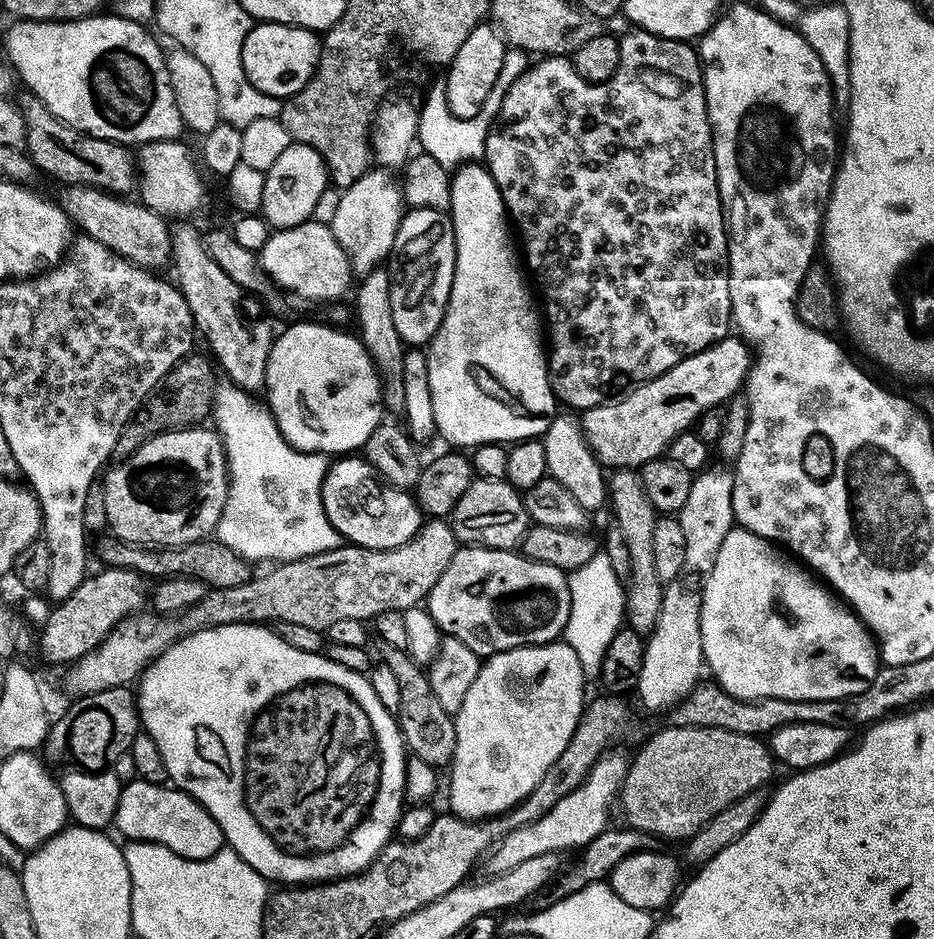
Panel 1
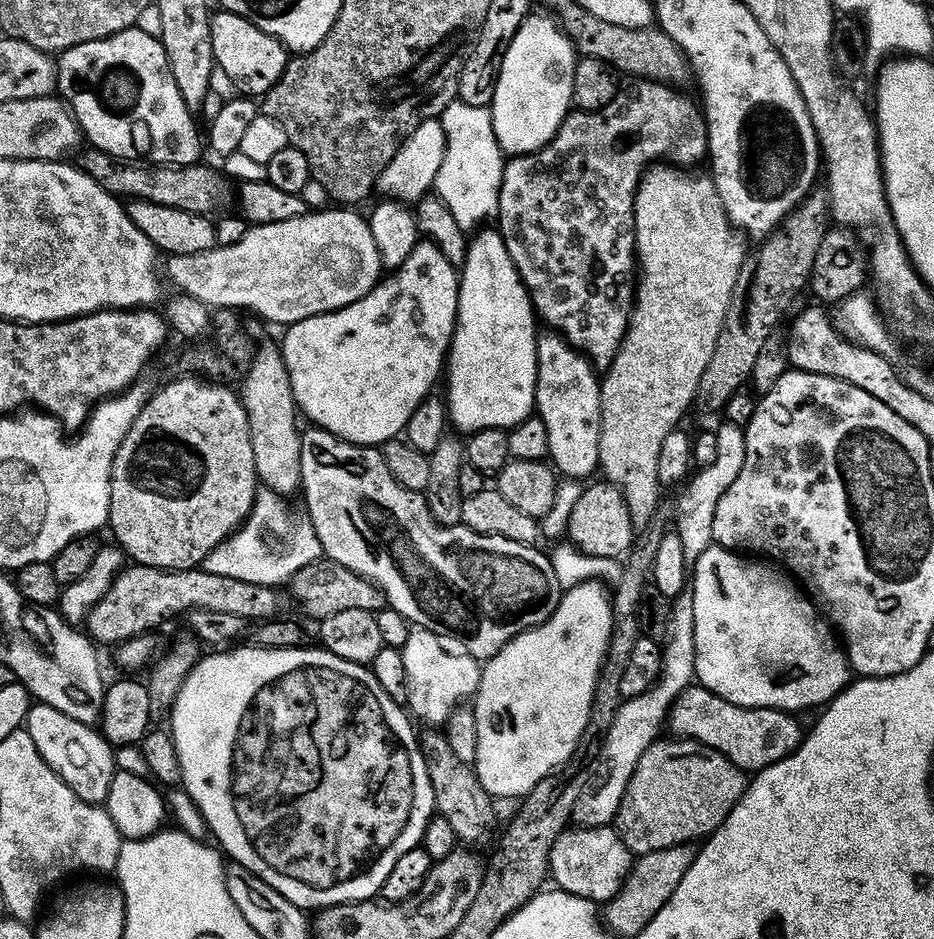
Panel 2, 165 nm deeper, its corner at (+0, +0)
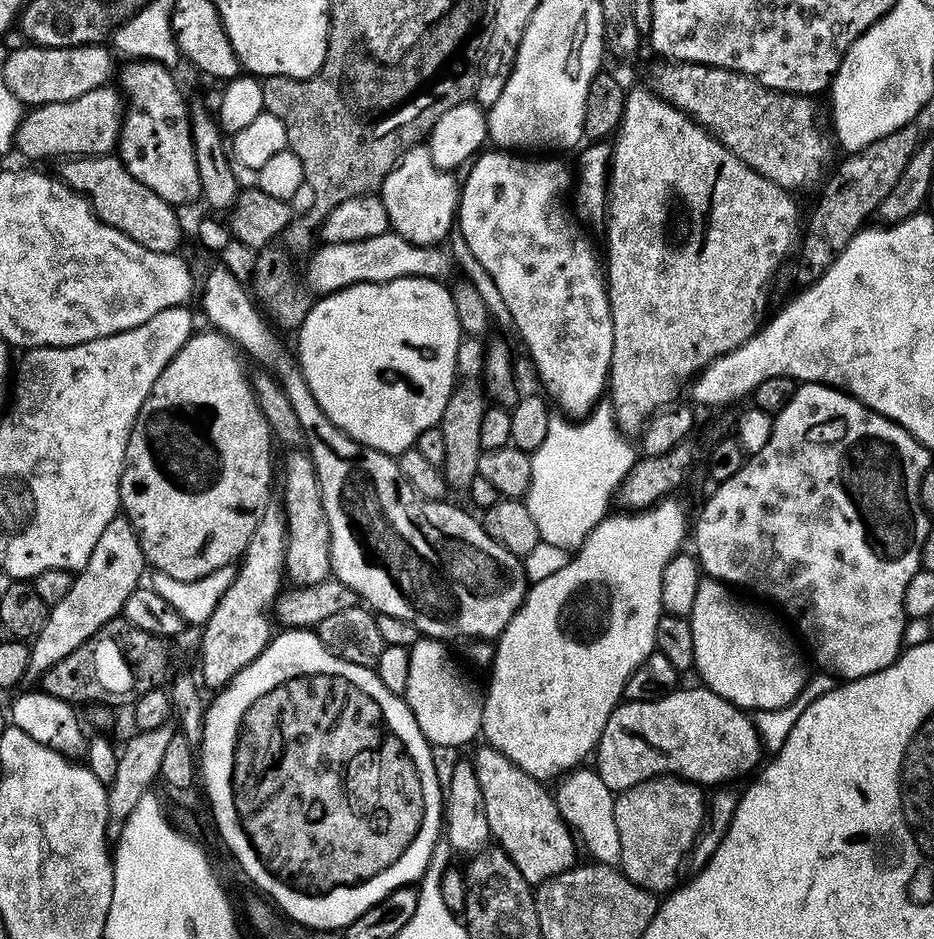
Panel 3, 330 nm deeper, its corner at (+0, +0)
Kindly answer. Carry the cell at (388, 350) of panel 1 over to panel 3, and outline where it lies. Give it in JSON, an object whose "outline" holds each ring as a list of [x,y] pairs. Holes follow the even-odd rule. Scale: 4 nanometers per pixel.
{"outline":[[[419,144],[404,152],[378,193],[386,206],[389,229],[418,246],[443,245],[457,223],[460,207],[461,185],[452,176],[451,171],[434,166],[427,145]]]}

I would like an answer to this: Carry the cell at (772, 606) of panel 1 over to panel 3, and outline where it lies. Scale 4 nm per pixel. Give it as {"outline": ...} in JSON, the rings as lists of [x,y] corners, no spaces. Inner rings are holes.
{"outline":[[[701,579],[690,623],[694,634],[694,665],[703,687],[745,710],[781,708],[796,699],[806,683],[804,660],[792,640],[767,616],[732,597],[729,585]]]}

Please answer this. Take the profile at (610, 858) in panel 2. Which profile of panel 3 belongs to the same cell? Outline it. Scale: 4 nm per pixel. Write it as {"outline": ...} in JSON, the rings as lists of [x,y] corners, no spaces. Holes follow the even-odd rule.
{"outline":[[[491,746],[483,747],[477,750],[476,756],[471,757],[471,762],[478,778],[478,790],[482,790],[482,806],[491,839],[510,857],[514,866],[518,866],[518,870],[522,870],[522,878],[526,878],[528,883],[533,886],[573,867],[577,863],[578,841],[572,829],[561,818],[553,793],[549,789],[547,792],[541,781],[526,774],[526,770],[522,770],[514,762],[510,762],[510,758],[506,758],[498,749]]]}

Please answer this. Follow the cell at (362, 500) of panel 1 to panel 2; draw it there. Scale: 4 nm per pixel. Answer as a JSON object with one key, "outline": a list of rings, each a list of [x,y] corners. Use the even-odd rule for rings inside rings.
{"outline":[[[308,426],[305,429],[300,432],[302,497],[304,496],[304,504],[308,507],[306,515],[312,521],[312,529],[316,531],[316,537],[323,555],[332,563],[346,566],[346,570],[354,570],[354,574],[358,574],[363,580],[368,580],[371,584],[377,585],[384,594],[387,607],[398,610],[398,614],[406,617],[409,624],[417,629],[432,631],[434,634],[453,636],[459,642],[462,642],[463,646],[466,646],[469,654],[483,662],[498,650],[502,650],[502,646],[506,646],[506,642],[510,642],[518,634],[522,634],[534,626],[544,624],[546,618],[550,618],[550,614],[554,614],[562,595],[562,589],[554,574],[554,566],[547,551],[539,552],[539,547],[514,542],[510,538],[478,534],[462,523],[439,524],[430,514],[428,507],[425,506],[423,495],[409,494],[406,486],[394,482],[394,474],[390,474],[390,470],[386,470],[384,453],[379,447],[351,444],[348,440],[339,440],[334,434],[315,426]]]}

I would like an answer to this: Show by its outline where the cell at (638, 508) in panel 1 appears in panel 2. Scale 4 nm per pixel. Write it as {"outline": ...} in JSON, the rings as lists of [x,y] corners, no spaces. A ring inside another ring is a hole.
{"outline":[[[660,162],[645,171],[636,188],[638,279],[634,307],[618,354],[600,380],[599,471],[622,494],[636,530],[647,529],[658,515],[656,507],[662,493],[658,482],[658,450],[662,438],[677,431],[676,423],[683,418],[684,411],[693,407],[702,374],[712,361],[714,346],[723,333],[726,310],[746,259],[745,237],[729,222],[716,181],[707,175],[691,176],[688,172],[691,171]]]}

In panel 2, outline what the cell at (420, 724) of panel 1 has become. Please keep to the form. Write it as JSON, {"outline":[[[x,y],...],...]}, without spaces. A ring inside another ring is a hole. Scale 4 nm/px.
{"outline":[[[421,731],[418,739],[426,762],[426,770],[430,774],[430,786],[434,790],[435,811],[450,822],[450,827],[461,845],[476,846],[472,844],[486,843],[491,838],[492,831],[493,836],[497,831],[493,797],[488,795],[480,779],[476,777],[475,767],[462,762],[462,758],[454,754],[450,742],[446,742],[443,731],[426,731],[430,732]]]}

